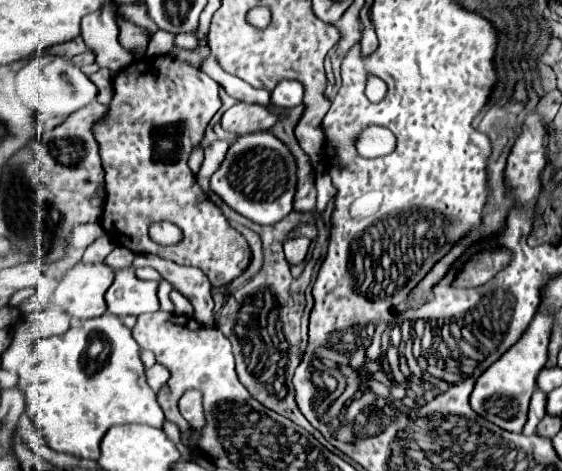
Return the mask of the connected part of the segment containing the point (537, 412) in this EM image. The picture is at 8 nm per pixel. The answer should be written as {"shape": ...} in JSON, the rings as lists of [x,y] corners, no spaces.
{"shape":[[[536,390],[536,392],[532,394],[532,400],[530,400],[528,420],[526,420],[526,426],[524,426],[522,434],[524,434],[524,436],[534,434],[534,432],[536,432],[538,422],[544,418],[544,414],[546,414],[546,394],[544,394],[544,392],[540,392],[540,390]]]}

